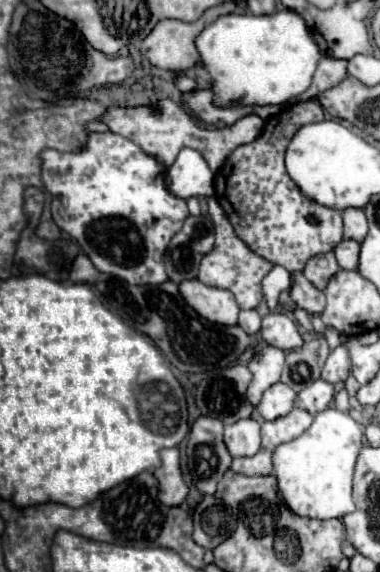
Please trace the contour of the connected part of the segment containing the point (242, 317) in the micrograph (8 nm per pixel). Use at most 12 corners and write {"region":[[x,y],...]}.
{"region":[[241,310],[239,326],[247,334],[257,334],[261,316],[257,310]]}

